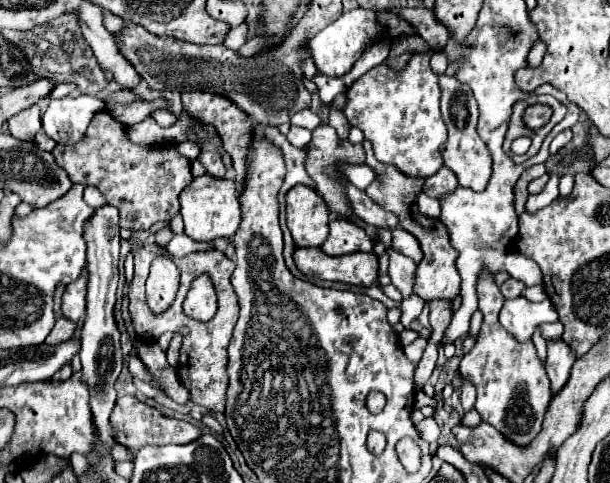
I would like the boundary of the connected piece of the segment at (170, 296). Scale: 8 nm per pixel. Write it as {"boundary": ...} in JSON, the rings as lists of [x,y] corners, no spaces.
{"boundary":[[[157,255],[147,277],[147,305],[153,315],[163,315],[175,301],[179,289],[179,269],[167,255]]]}

